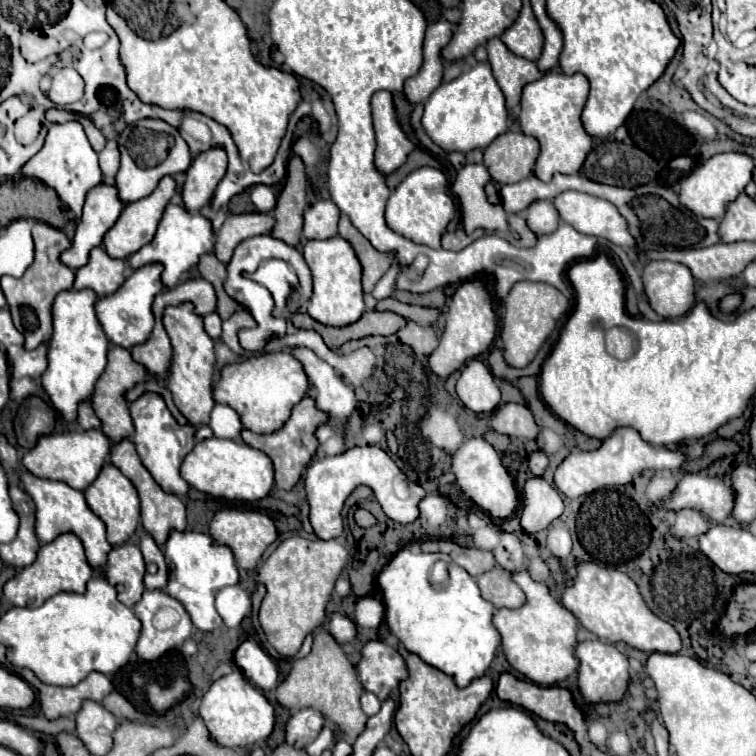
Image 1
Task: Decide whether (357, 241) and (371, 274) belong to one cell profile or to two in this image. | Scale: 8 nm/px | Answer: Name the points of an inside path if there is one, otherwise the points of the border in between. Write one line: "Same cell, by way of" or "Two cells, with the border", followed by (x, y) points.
Same cell, by way of (367, 258)

